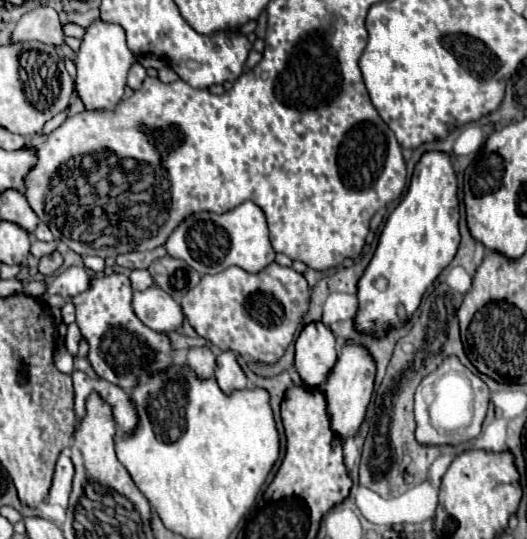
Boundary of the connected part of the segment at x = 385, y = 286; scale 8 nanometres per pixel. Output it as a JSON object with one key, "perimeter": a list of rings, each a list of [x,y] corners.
{"perimeter":[[[425,153],[415,167],[407,195],[389,215],[373,259],[357,283],[359,309],[353,319],[355,331],[381,339],[389,329],[403,327],[419,309],[423,293],[453,261],[457,247],[459,203],[453,165],[445,153]]]}

